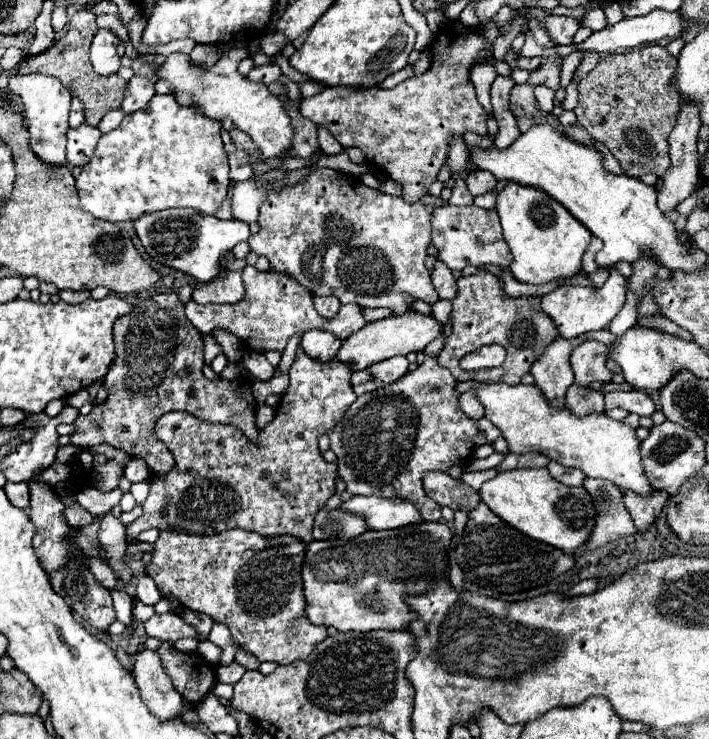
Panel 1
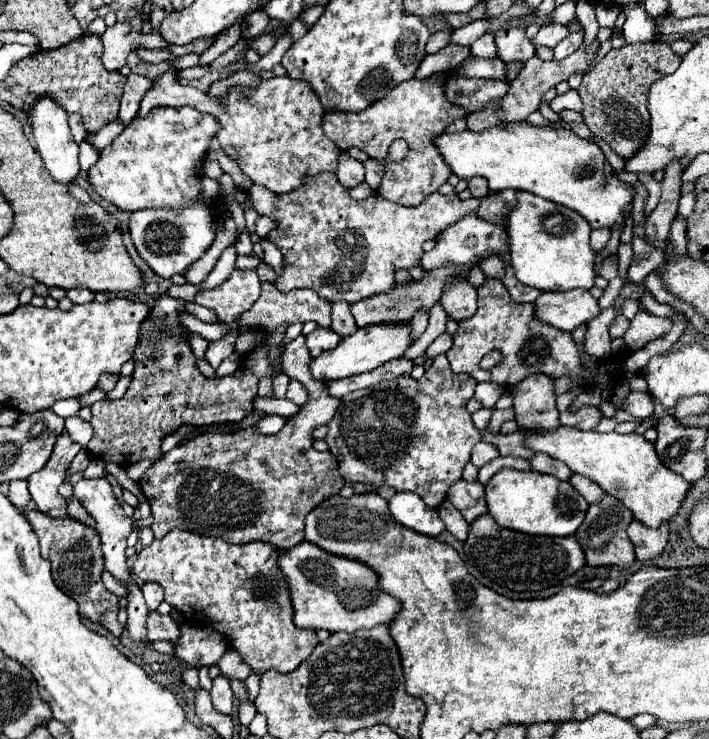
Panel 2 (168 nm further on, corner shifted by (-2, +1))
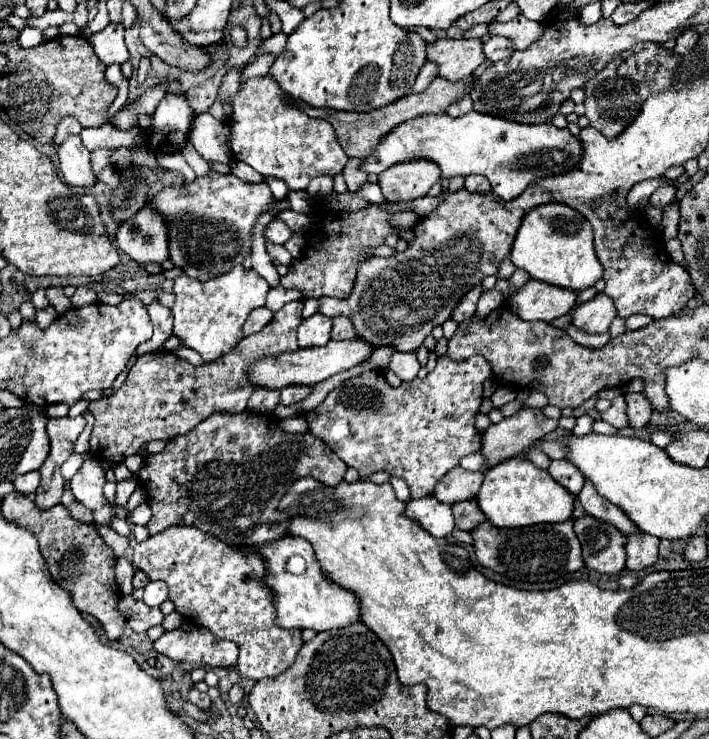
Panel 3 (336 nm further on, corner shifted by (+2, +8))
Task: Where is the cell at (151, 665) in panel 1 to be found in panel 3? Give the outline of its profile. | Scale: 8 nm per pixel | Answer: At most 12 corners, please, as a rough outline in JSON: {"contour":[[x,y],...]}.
{"contour":[[86,456],[70,480],[94,524],[110,526],[114,508],[102,494],[102,464]]}

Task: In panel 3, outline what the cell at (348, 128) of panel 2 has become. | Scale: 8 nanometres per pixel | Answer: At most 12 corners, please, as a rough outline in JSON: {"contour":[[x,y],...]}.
{"contour":[[432,160],[394,164],[378,174],[388,202],[410,202],[440,180]]}

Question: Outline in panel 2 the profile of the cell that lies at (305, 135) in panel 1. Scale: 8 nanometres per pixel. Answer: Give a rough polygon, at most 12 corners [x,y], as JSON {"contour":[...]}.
{"contour":[[154,79],[140,113],[214,115],[228,157],[274,193],[336,171],[342,149],[296,79],[236,85],[220,101]]}

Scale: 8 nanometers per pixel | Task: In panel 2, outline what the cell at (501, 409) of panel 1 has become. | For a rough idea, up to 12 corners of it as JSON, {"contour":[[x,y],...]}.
{"contour":[[560,427],[526,447],[654,529],[690,491],[642,435]]}

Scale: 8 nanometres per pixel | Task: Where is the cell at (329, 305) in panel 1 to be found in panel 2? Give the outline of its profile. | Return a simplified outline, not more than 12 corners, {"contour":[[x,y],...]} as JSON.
{"contour":[[332,303],[332,331],[348,337],[356,321],[348,303]]}

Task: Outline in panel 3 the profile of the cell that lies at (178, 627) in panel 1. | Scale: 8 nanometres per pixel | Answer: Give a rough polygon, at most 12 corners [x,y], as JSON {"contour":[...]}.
{"contour":[[130,594],[118,610],[134,632],[162,624],[160,608],[150,608]]}

